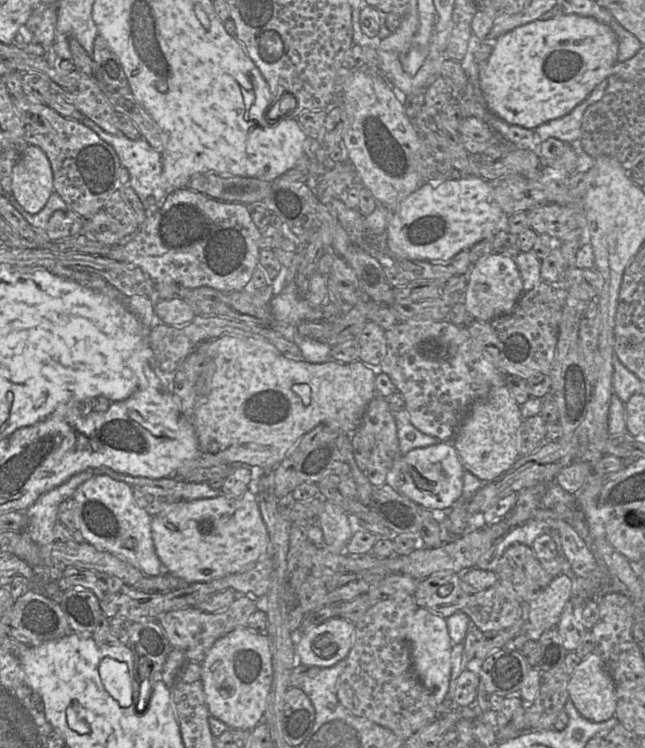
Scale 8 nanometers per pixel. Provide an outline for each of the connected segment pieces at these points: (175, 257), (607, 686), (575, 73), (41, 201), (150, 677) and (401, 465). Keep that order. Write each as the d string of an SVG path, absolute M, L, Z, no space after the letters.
M182 188L171 192L161 207L148 214L138 231L127 242L111 247L109 259L131 263L145 272L155 283L158 300L178 298L180 291L209 287L222 292L241 291L259 266L261 231L254 224L247 205L216 200L202 193Z
M597 652L582 659L570 676L569 699L579 713L593 722L603 722L615 715L614 681Z
M576 14L535 20L501 35L479 71L486 107L512 125L535 129L568 114L617 63L618 40L612 29Z
M28 145L12 171L11 195L30 214L40 212L54 192L53 171L45 152Z
M157 621L132 622L129 628L129 647L134 655L135 674L140 680L137 710L148 704L156 681L162 681L162 669L173 648Z
M452 442L416 448L399 456L386 476L386 484L424 509L445 513L458 502L463 490L465 469Z

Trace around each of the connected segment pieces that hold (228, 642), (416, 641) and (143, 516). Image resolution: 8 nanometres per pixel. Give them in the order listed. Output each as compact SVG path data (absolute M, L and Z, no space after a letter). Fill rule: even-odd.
M237 628L218 639L201 662L202 682L210 715L229 728L252 730L262 720L272 684L270 640L248 628Z
M424 608L415 611L408 632L411 662L421 684L431 693L434 701L440 705L447 698L451 677L451 649L446 619Z
M94 475L75 490L71 499L74 503L76 527L76 531L72 534L76 541L86 541L101 550L109 552L138 568L147 576L159 576L165 571L154 546L151 528L153 516L138 506L130 485L114 480L108 475Z

